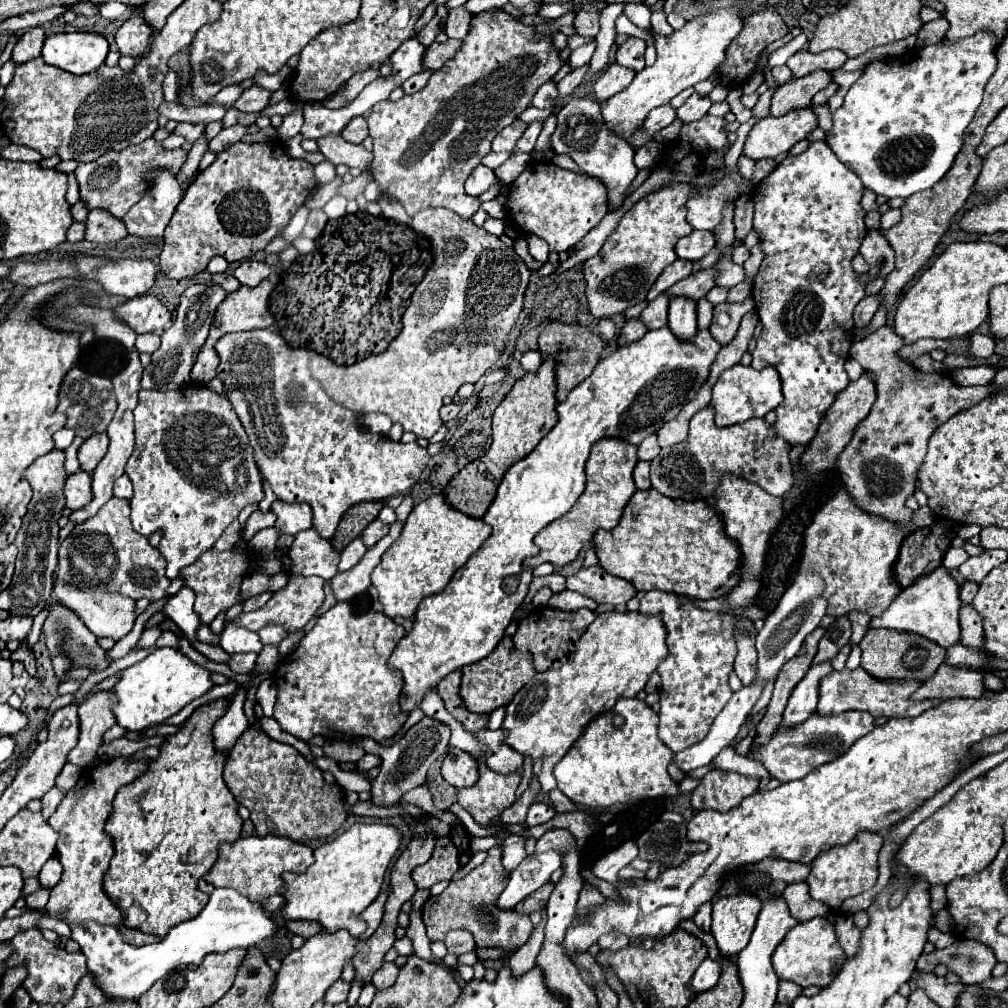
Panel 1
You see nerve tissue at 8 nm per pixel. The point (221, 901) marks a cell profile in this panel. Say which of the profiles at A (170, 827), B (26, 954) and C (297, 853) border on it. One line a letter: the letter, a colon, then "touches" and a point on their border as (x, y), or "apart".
A: touches (187, 920)
B: touches (85, 960)
C: touches (245, 896)

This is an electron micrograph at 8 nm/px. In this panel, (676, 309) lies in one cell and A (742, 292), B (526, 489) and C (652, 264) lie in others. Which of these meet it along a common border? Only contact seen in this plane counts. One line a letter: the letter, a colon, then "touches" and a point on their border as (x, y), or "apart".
A: apart
B: touches (681, 339)
C: apart

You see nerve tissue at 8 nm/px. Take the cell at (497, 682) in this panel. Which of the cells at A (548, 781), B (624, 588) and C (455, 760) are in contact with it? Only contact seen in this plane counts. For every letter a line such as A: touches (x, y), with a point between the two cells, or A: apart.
A: touches (520, 689)
B: apart
C: apart

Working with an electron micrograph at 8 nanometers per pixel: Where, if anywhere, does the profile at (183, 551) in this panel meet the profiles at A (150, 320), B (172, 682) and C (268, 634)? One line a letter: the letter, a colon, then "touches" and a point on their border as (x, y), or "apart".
A: apart
B: apart
C: apart

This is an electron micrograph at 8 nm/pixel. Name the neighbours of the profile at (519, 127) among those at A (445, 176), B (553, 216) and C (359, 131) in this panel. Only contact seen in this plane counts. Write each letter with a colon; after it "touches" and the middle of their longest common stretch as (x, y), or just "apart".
A: touches (502, 129)
B: apart
C: apart

